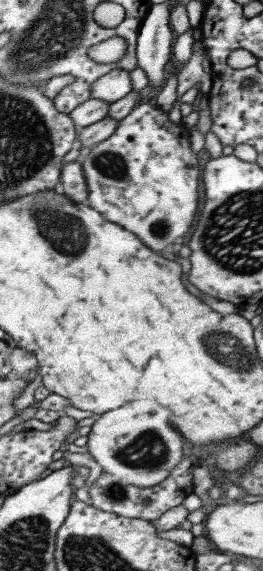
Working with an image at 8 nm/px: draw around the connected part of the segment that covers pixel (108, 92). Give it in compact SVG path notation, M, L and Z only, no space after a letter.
M115 68L111 73L100 77L92 88L92 98L115 103L134 89L131 71Z

